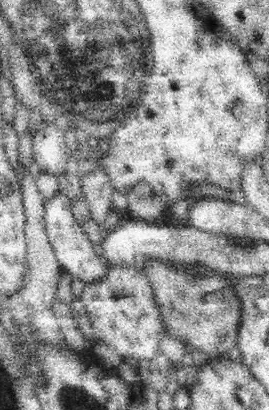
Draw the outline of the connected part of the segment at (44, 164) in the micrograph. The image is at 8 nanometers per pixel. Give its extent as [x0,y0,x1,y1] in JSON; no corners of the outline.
[31,124,68,176]

